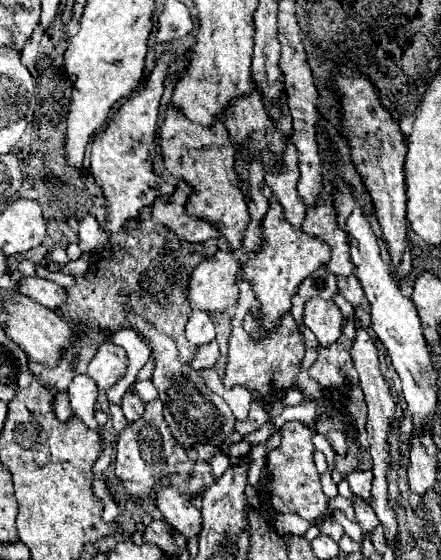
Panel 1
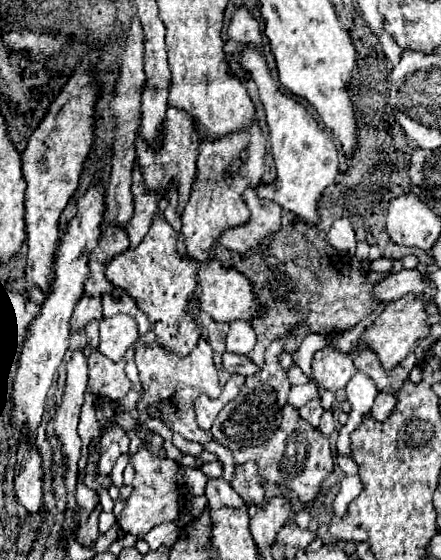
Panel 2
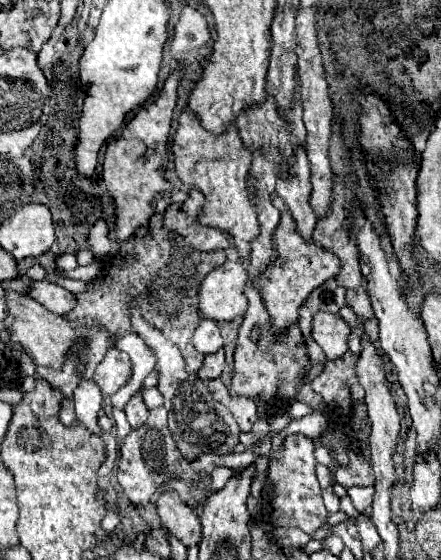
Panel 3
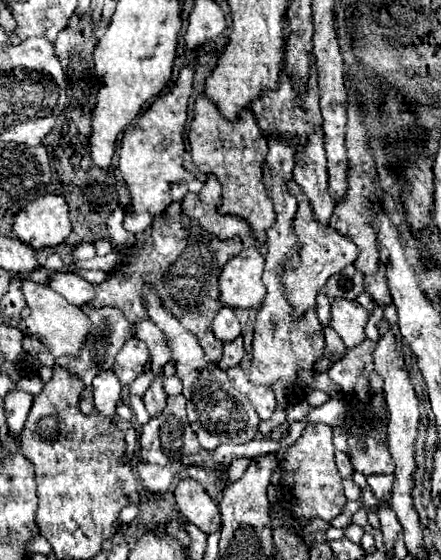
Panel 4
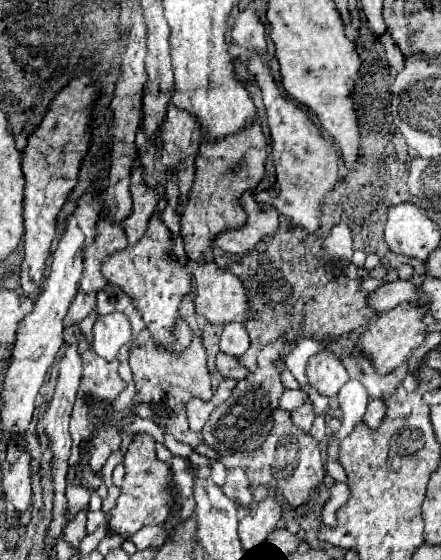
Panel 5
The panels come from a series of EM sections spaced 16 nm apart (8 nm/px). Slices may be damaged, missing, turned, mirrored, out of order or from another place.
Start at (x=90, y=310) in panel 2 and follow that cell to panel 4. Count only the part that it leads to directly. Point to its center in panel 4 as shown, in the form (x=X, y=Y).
(x=377, y=287)

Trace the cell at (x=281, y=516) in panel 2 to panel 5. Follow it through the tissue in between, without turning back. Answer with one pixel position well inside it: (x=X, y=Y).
(x=253, y=528)

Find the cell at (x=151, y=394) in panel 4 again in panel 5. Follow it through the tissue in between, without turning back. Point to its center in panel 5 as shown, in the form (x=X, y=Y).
(x=302, y=418)

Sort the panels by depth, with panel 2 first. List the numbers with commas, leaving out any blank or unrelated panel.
2, 5, 1, 3, 4

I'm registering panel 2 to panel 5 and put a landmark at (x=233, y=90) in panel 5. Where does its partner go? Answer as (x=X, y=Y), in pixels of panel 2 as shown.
(x=231, y=87)

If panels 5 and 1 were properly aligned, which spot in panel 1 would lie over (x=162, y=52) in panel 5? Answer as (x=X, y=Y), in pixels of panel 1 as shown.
(x=262, y=40)

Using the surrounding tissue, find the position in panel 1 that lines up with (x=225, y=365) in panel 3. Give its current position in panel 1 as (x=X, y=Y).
(x=219, y=354)

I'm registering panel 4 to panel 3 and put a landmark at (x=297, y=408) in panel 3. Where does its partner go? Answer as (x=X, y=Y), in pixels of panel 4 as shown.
(x=316, y=396)

